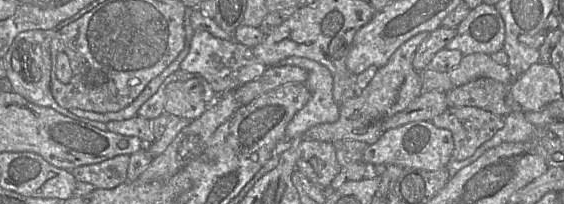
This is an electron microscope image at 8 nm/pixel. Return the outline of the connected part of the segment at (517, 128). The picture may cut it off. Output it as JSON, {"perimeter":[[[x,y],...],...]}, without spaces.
{"perimeter":[[[525,111],[510,113],[504,117],[504,122],[503,128],[497,131],[489,141],[481,145],[471,157],[461,161],[451,158],[446,166],[449,171],[449,179],[462,168],[476,161],[489,149],[503,143],[530,142],[538,137],[541,138],[541,135],[548,134],[545,128],[537,128],[529,123],[525,118]]]}

